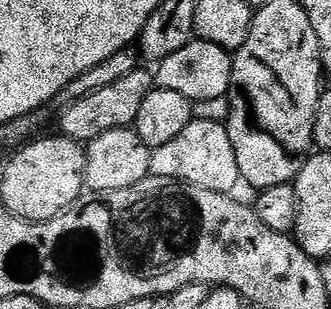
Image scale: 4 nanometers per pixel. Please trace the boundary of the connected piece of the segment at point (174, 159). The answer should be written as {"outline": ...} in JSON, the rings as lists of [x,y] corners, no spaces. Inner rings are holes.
{"outline":[[[194,118],[191,124],[175,139],[154,150],[152,154],[150,174],[154,177],[184,181],[186,184],[203,187],[204,190],[215,191],[216,193],[232,194],[235,191],[233,189],[237,185],[240,186],[240,173],[235,160],[234,145],[231,143],[228,126],[224,122]]]}

